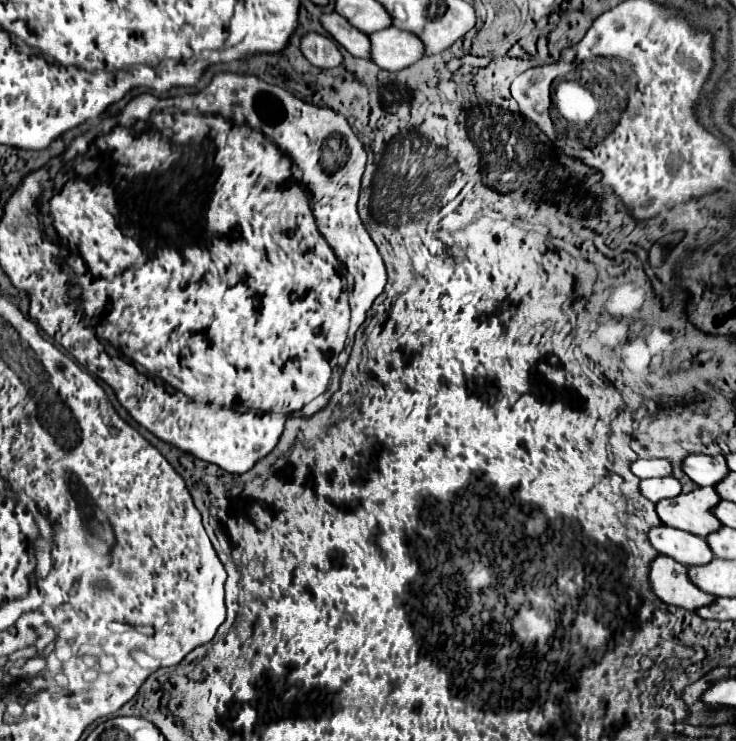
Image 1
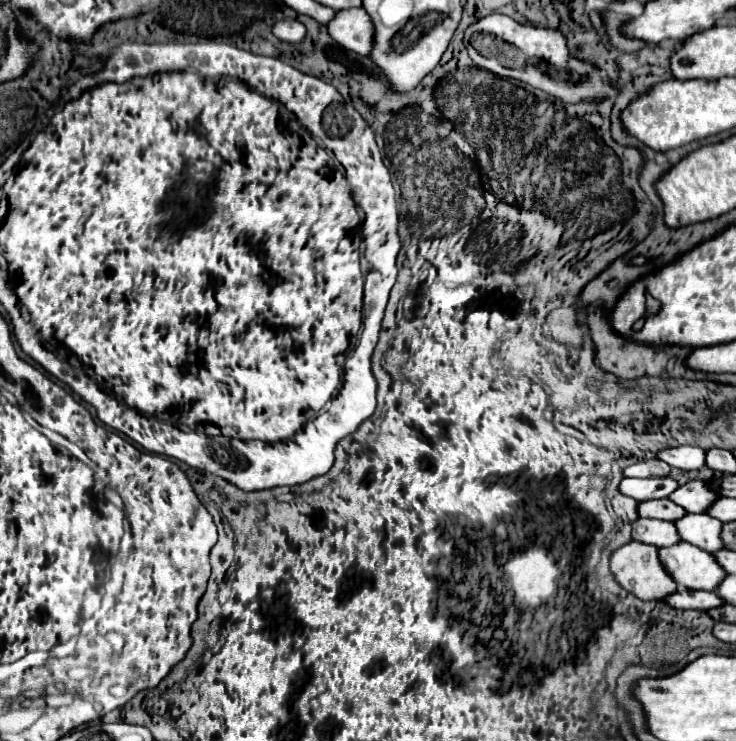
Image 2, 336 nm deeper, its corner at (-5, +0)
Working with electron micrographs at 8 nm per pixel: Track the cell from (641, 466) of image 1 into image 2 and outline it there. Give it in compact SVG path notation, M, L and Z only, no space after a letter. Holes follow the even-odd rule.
M648 459L648 461L640 461L640 463L626 467L622 473L624 477L664 477L668 475L668 469L670 467L664 465L664 461Z

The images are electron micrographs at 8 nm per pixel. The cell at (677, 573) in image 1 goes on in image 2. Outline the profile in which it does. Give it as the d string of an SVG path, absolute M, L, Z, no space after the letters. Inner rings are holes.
M630 541L626 545L622 545L620 549L616 549L610 557L610 571L616 579L616 583L626 589L628 593L636 595L638 599L650 601L650 599L664 599L666 595L676 591L676 583L672 579L668 579L668 575L664 573L664 567L660 567L660 559L656 557L658 549L654 545L646 545L646 543L638 543L638 541Z

